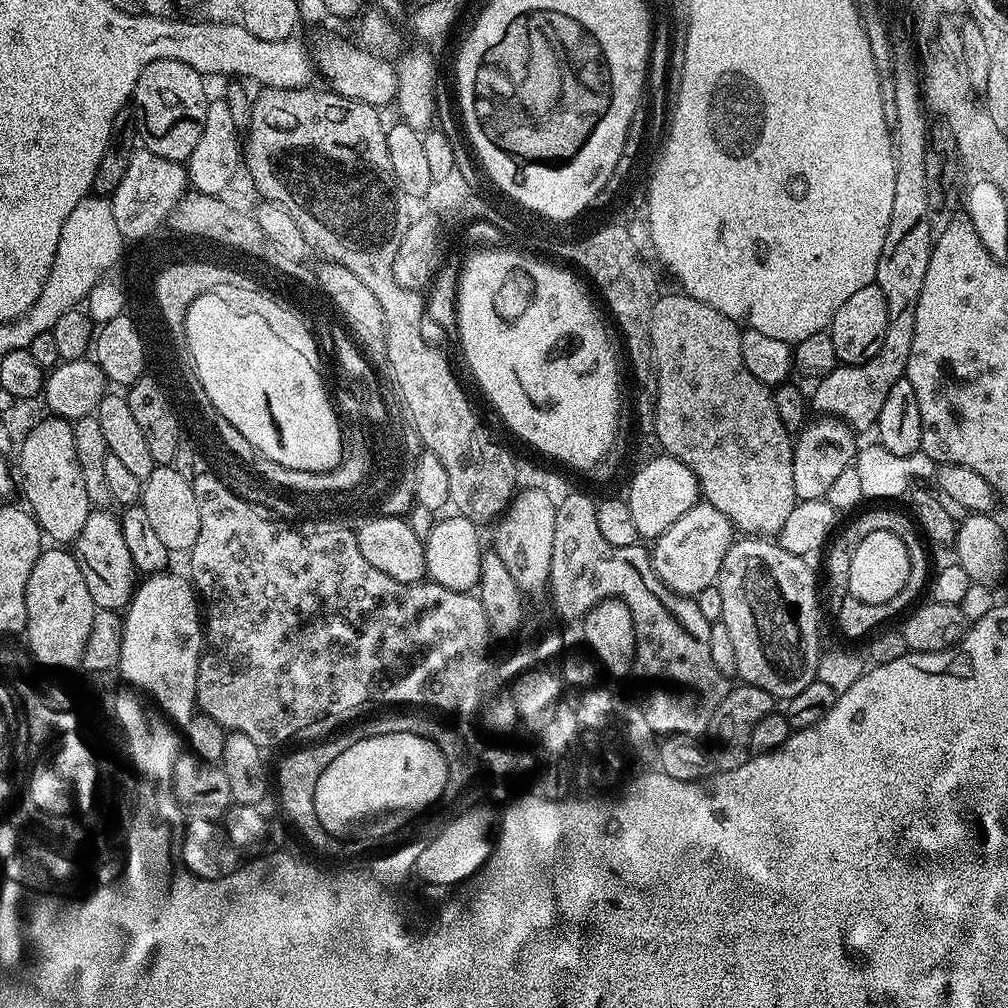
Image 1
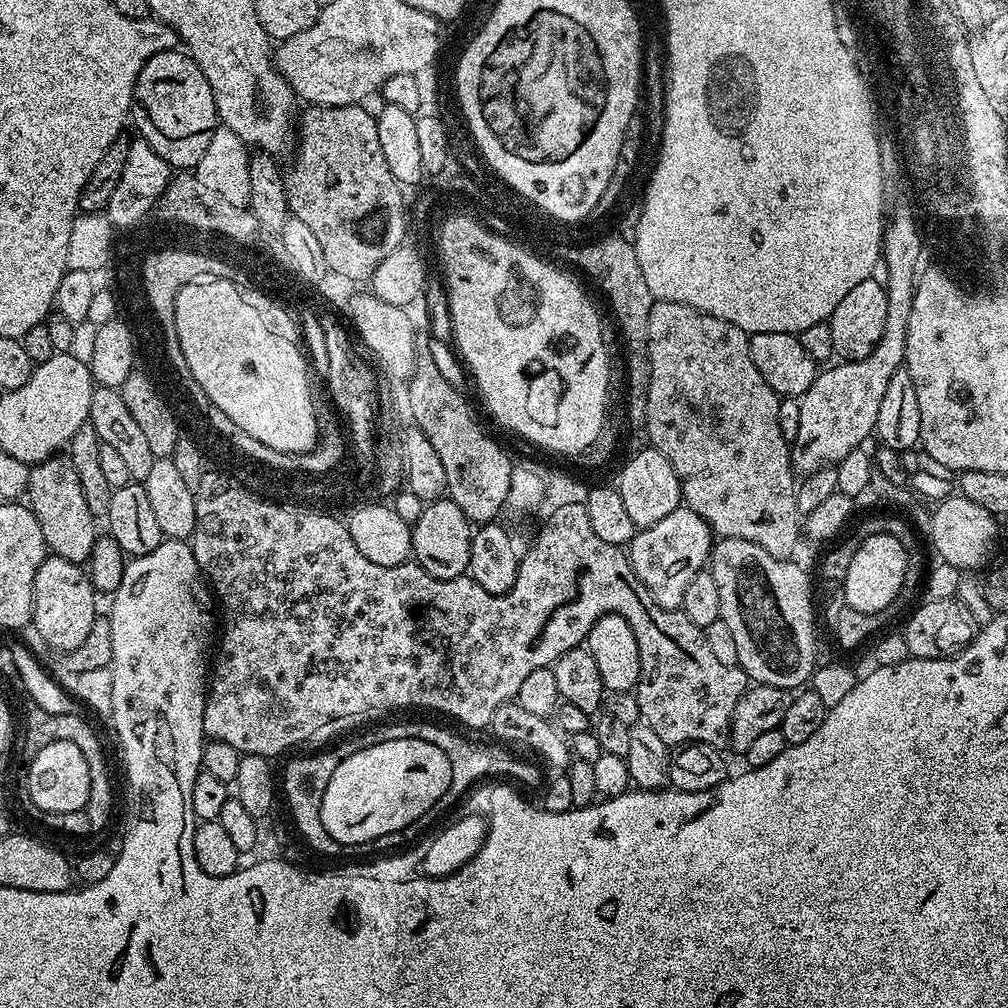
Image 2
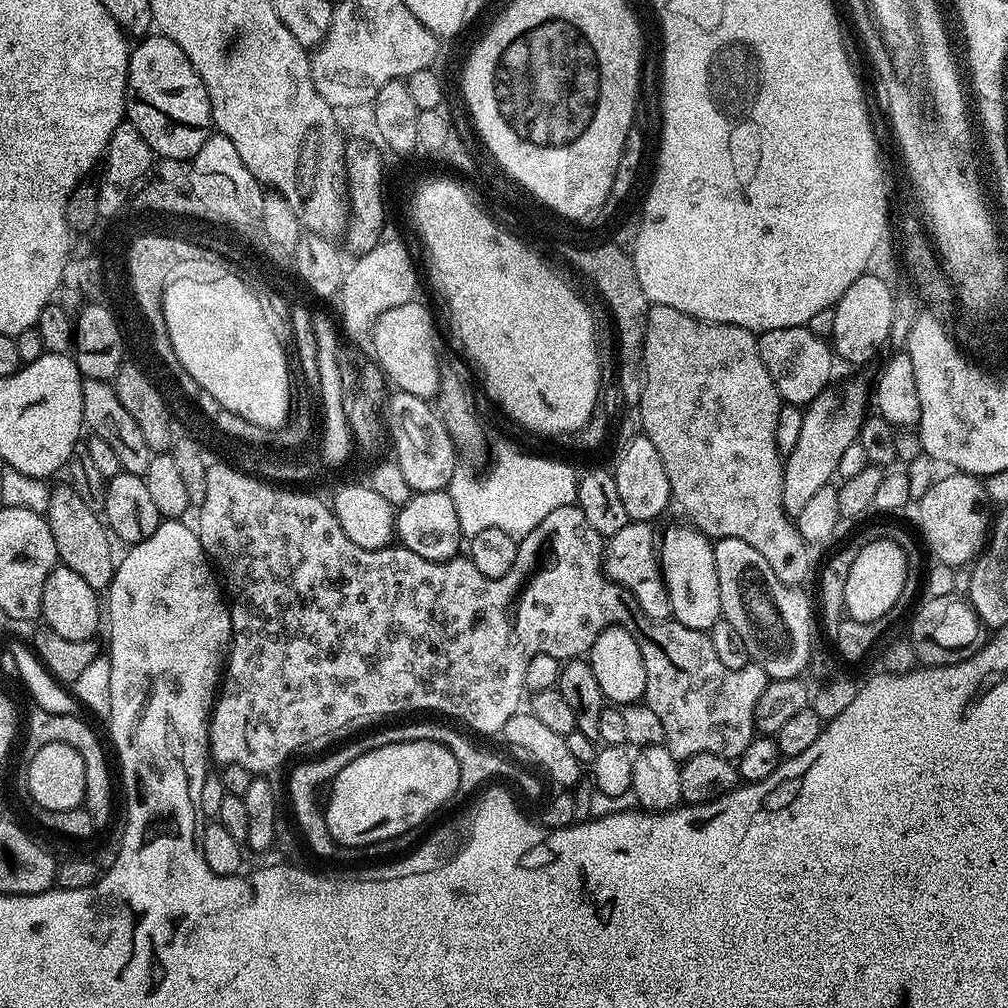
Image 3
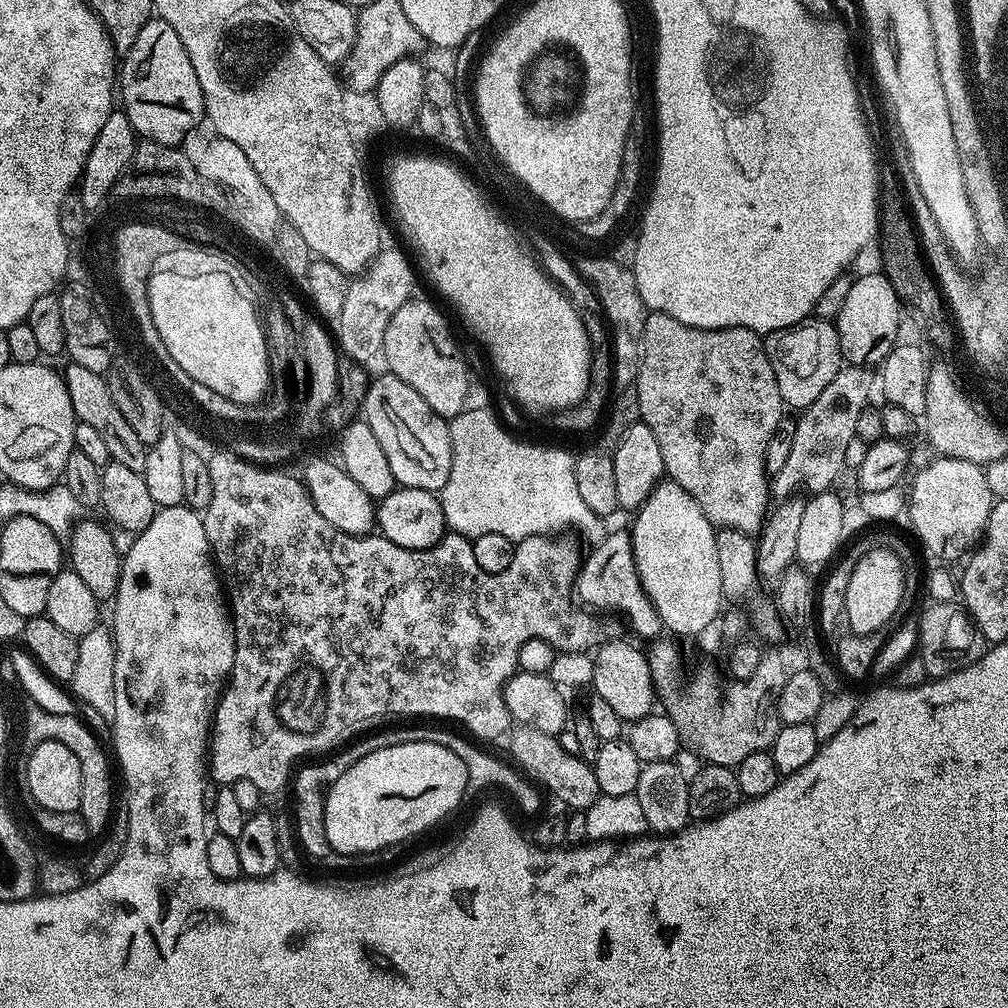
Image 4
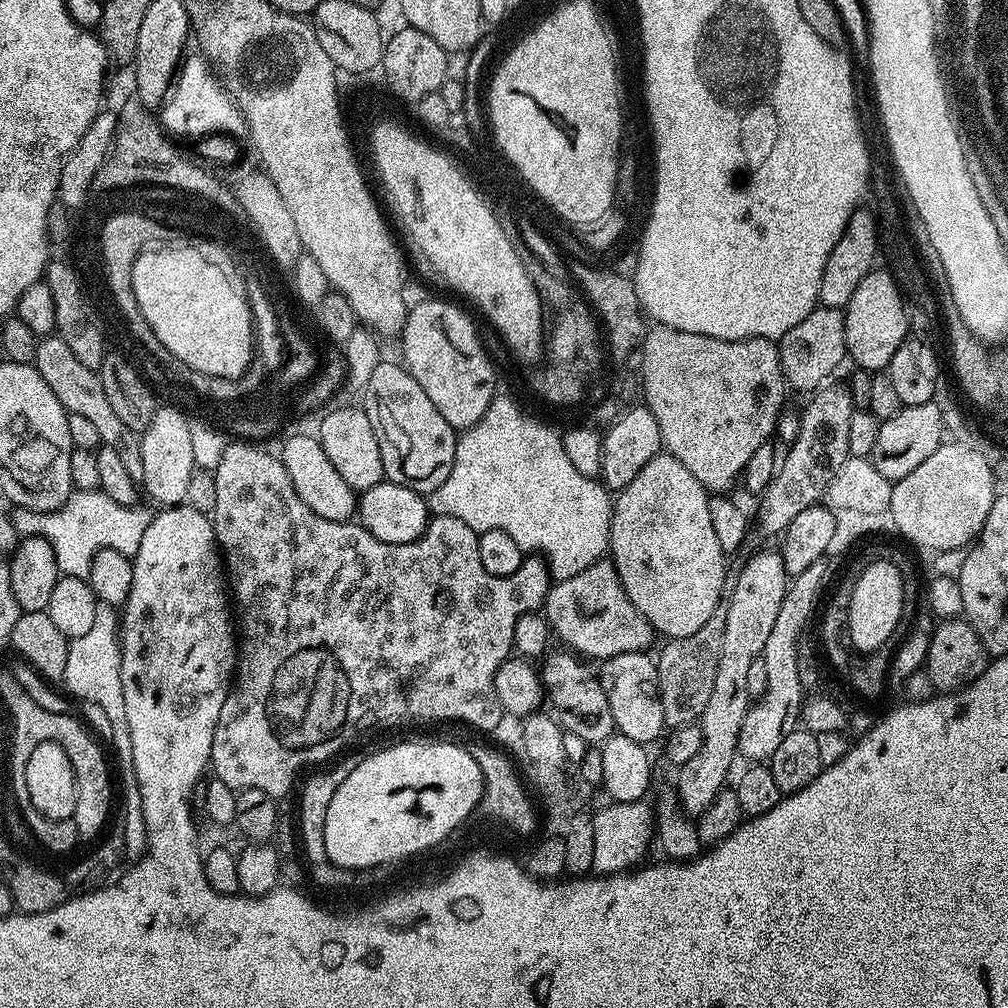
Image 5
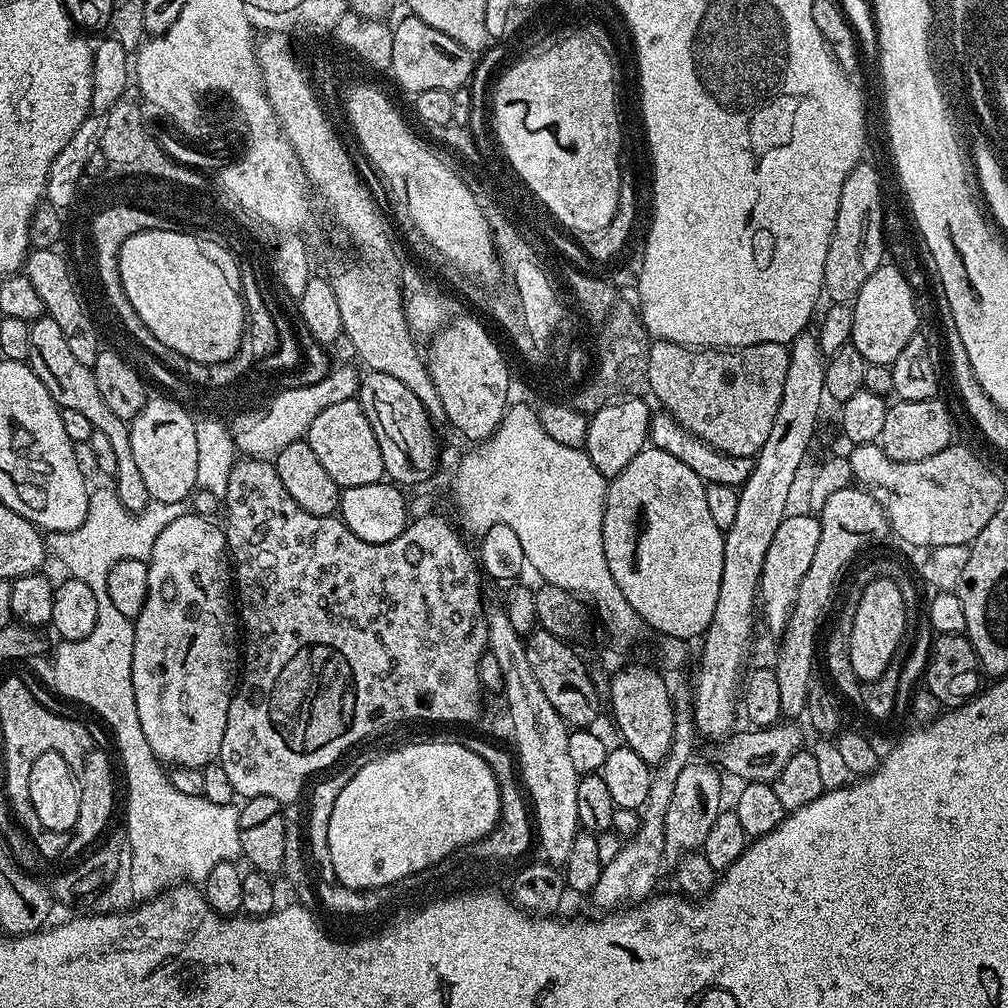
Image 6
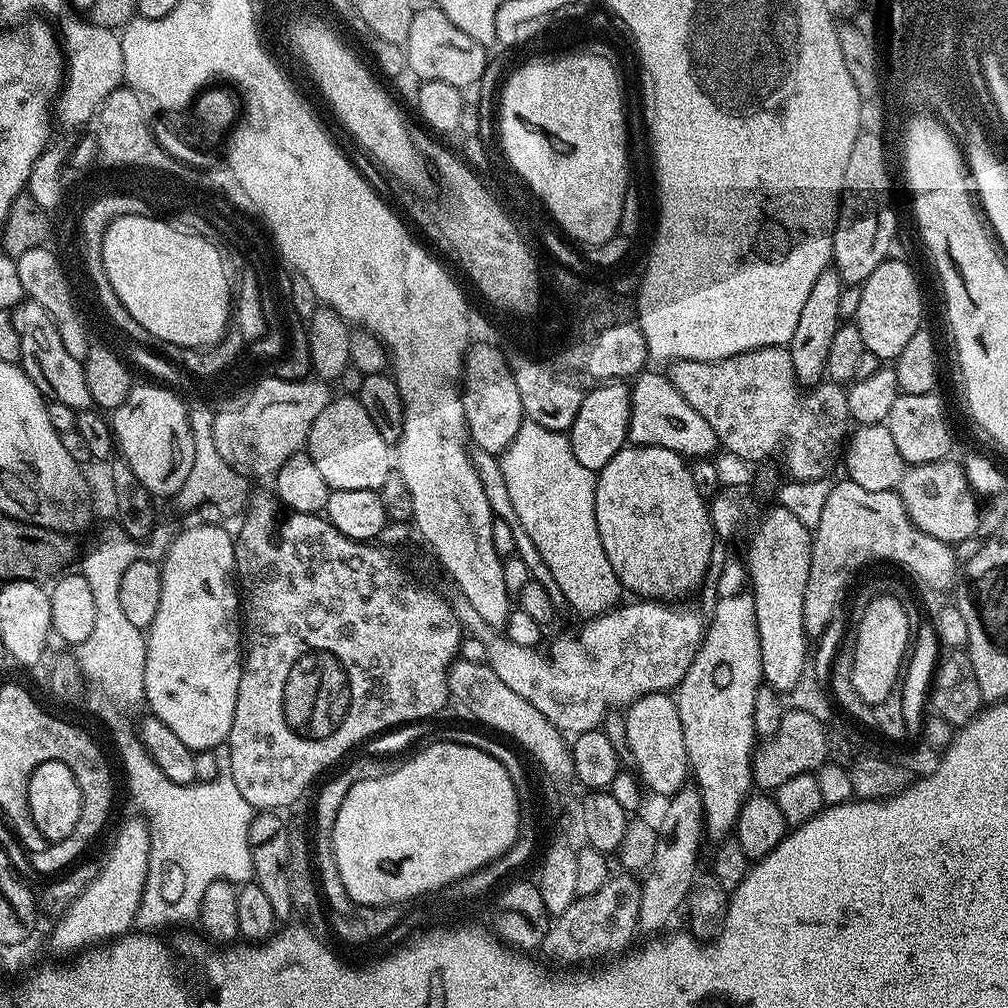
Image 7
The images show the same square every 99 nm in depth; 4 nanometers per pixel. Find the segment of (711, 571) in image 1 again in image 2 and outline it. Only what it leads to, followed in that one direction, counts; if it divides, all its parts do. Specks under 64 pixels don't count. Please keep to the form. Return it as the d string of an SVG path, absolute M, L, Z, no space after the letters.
M681 506L666 514L662 522L654 522L652 528L637 531L626 551L634 574L648 587L658 606L676 608L684 599L688 583L709 563L713 543L714 533L708 523L687 506Z

